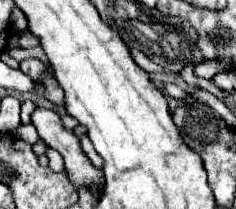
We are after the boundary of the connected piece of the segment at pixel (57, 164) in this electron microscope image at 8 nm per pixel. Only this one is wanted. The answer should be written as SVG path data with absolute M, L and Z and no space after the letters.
M47 147L45 155L47 155L47 159L49 159L49 167L51 167L51 171L59 173L59 171L65 169L65 167L63 167L63 157L59 157L59 153L55 153L55 149Z

